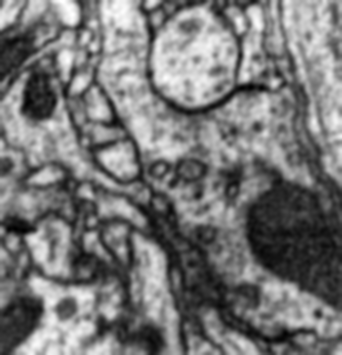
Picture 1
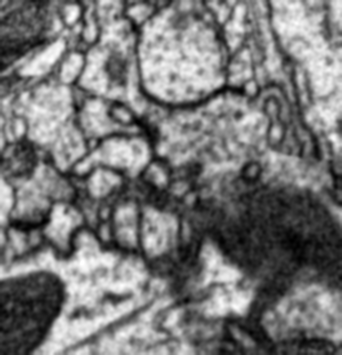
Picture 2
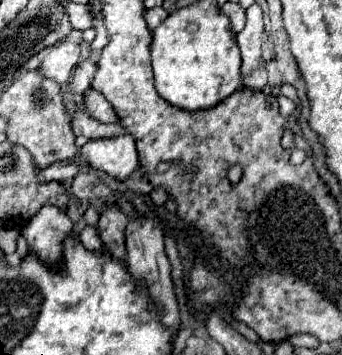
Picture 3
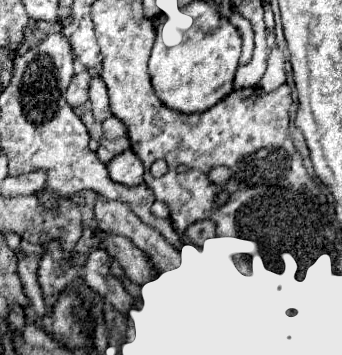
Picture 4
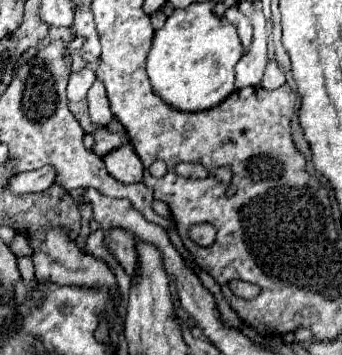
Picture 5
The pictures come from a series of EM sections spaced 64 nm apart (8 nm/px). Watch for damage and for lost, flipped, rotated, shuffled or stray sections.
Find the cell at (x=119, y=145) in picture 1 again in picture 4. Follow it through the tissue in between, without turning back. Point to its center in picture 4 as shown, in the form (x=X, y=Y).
(x=127, y=169)

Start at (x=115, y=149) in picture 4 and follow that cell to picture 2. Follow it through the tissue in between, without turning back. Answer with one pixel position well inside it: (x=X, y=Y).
(x=94, y=117)

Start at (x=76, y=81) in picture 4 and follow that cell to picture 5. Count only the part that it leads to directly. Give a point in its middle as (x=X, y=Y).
(x=80, y=82)

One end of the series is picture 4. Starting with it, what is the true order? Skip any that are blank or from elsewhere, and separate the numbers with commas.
4, 5, 1, 3, 2

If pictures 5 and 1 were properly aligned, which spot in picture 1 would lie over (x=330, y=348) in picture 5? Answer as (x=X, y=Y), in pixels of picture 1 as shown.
(x=330, y=348)

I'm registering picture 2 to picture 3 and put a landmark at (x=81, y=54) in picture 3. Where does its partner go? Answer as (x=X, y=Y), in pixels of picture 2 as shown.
(x=66, y=51)

